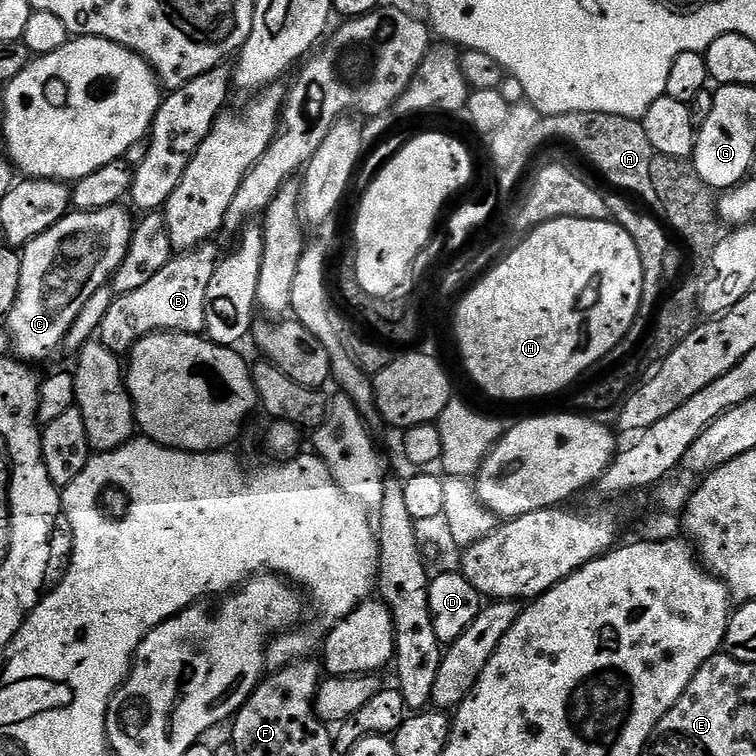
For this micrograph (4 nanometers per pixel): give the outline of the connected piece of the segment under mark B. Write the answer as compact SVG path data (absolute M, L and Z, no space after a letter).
M205 242L199 247L192 249L190 252L181 252L173 255L170 262L166 262L166 266L162 266L162 270L158 270L158 274L154 274L154 278L150 278L150 282L146 282L142 286L138 286L138 290L130 290L129 292L119 293L113 299L110 310L106 310L106 318L102 318L100 323L100 331L98 333L98 339L101 344L105 344L114 353L127 354L131 352L133 346L136 345L139 340L144 336L149 336L152 332L191 332L193 334L200 334L204 332L204 319L206 318L206 290L210 286L210 278L214 278L214 270L218 263L218 255L216 256L215 243Z

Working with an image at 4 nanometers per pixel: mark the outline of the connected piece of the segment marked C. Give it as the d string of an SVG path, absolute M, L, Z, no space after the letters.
M125 208L69 211L50 230L24 245L20 252L18 298L6 317L11 347L21 361L44 360L56 347L59 349L94 290L111 281L132 241L134 216L132 220L133 213Z

